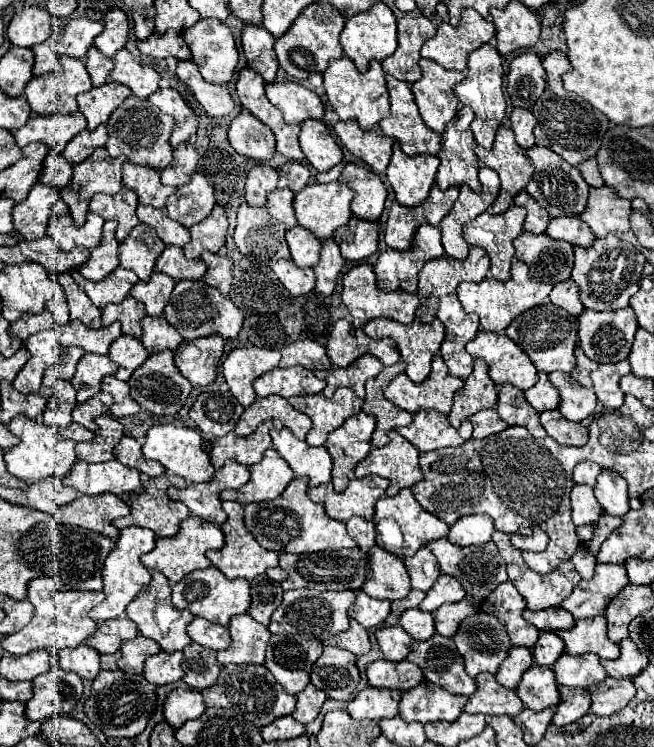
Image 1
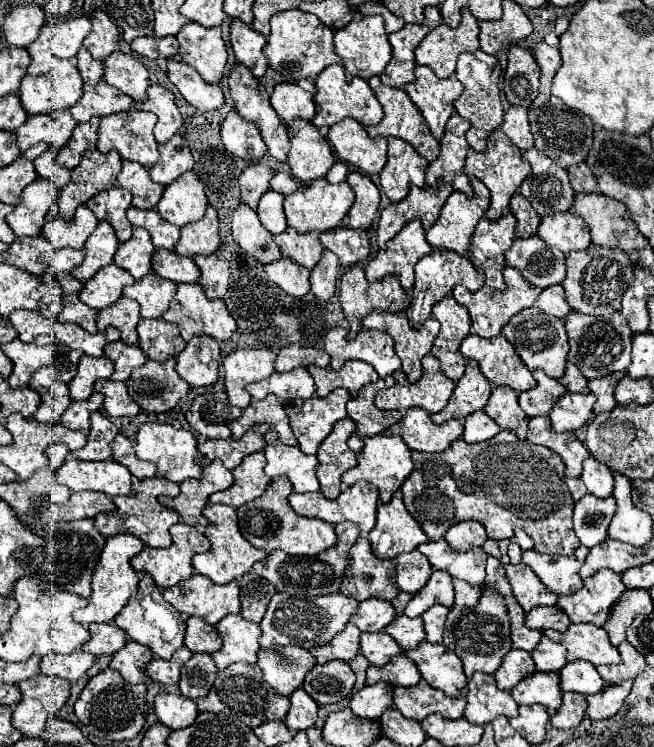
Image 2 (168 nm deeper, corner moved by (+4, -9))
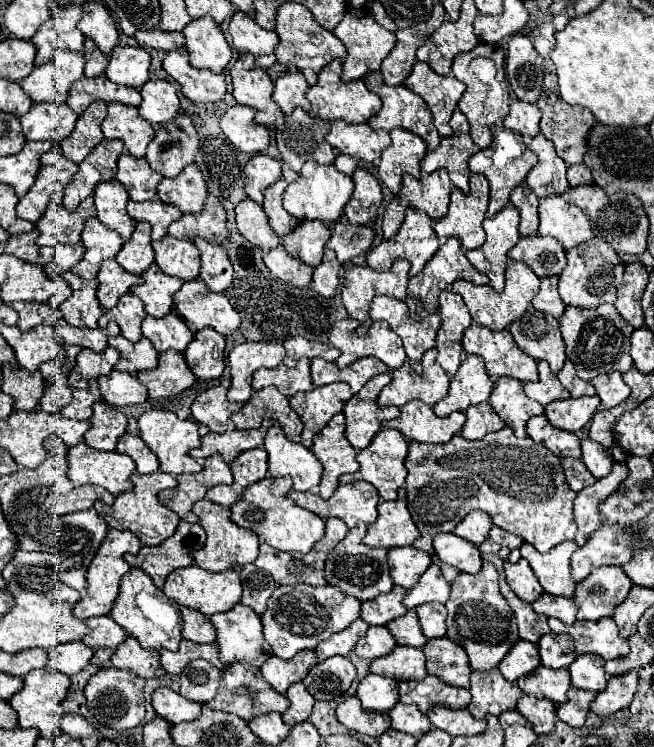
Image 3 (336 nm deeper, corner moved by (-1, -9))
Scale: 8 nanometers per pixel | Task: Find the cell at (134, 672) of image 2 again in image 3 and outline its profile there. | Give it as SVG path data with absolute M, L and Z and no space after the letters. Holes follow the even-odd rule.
M127 637L111 657L111 665L123 671L131 671L141 679L163 677L159 665L159 653L155 649L143 649L135 637Z

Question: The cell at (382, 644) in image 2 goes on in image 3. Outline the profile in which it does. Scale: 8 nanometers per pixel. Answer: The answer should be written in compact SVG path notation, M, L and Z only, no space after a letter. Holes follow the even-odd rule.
M369 627L367 635L359 639L359 643L355 645L353 651L361 659L373 661L373 659L379 659L379 657L389 655L395 645L397 643L395 643L393 635L387 631L387 627Z

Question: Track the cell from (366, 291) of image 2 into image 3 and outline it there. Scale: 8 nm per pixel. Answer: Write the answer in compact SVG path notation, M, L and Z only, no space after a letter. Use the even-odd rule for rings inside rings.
M395 261L393 267L385 273L371 271L371 267L351 267L345 271L345 283L341 291L343 305L351 319L359 323L367 321L369 305L375 295L395 295L395 299L405 301L409 281L409 263Z

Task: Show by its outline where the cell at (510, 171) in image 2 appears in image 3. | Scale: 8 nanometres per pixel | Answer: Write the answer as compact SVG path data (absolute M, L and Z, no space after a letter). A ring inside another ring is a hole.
M495 125L493 127L493 143L487 149L477 151L471 159L469 159L469 169L473 173L481 173L487 177L489 185L491 185L491 195L489 195L489 211L487 217L497 215L501 209L505 209L507 205L511 205L509 195L511 191L523 183L523 179L527 177L527 173L531 171L531 167L537 163L535 153L531 153L523 141L521 135L517 135L515 131L509 131L503 125Z

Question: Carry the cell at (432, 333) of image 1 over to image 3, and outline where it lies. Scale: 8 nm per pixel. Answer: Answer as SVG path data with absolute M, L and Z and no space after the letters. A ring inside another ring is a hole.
M379 295L371 303L371 319L373 321L387 321L389 327L401 337L405 353L411 361L411 367L417 373L423 373L421 357L427 349L435 347L435 335L441 325L441 319L437 313L429 313L427 317L415 321L409 315L409 309L405 301Z

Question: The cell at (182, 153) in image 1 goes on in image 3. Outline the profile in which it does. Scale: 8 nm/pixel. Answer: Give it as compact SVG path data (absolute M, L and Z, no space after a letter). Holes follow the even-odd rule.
M177 115L175 121L161 125L155 131L155 139L147 147L147 163L163 177L175 179L181 169L193 163L199 147L199 137L193 121L187 115Z

